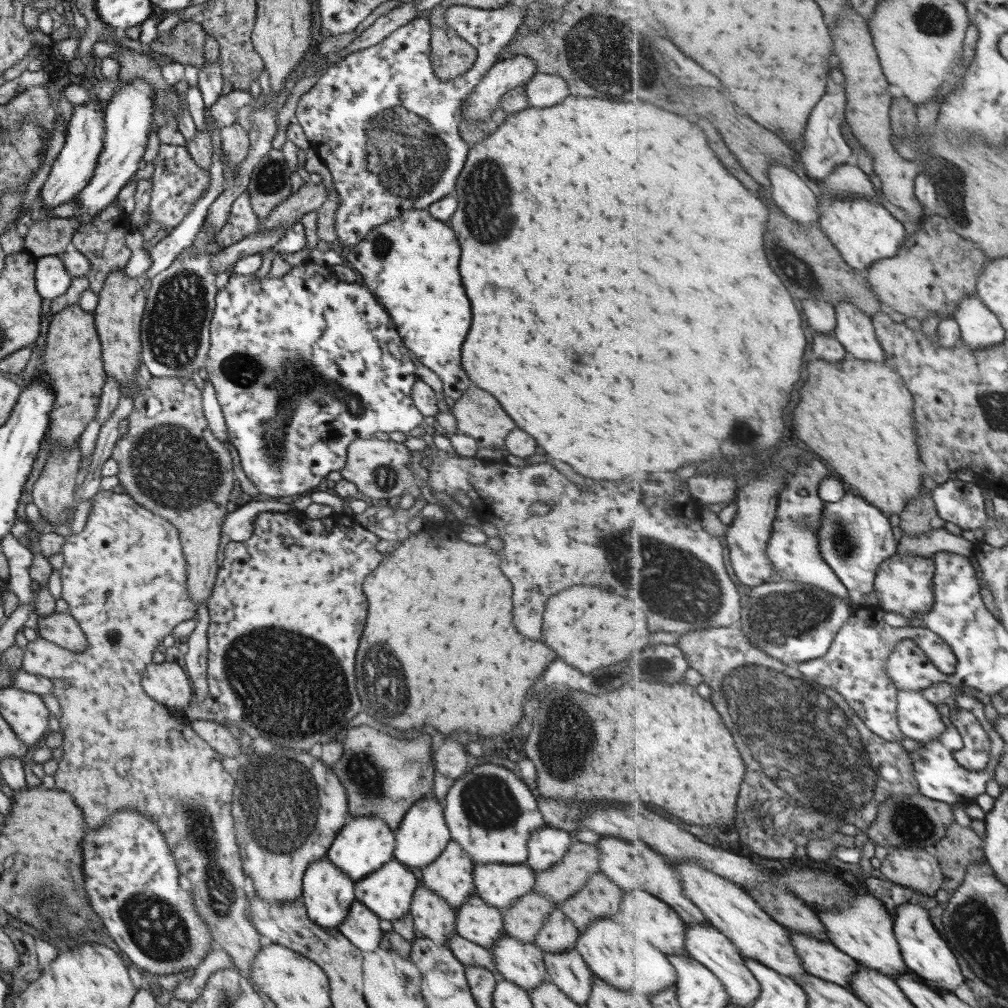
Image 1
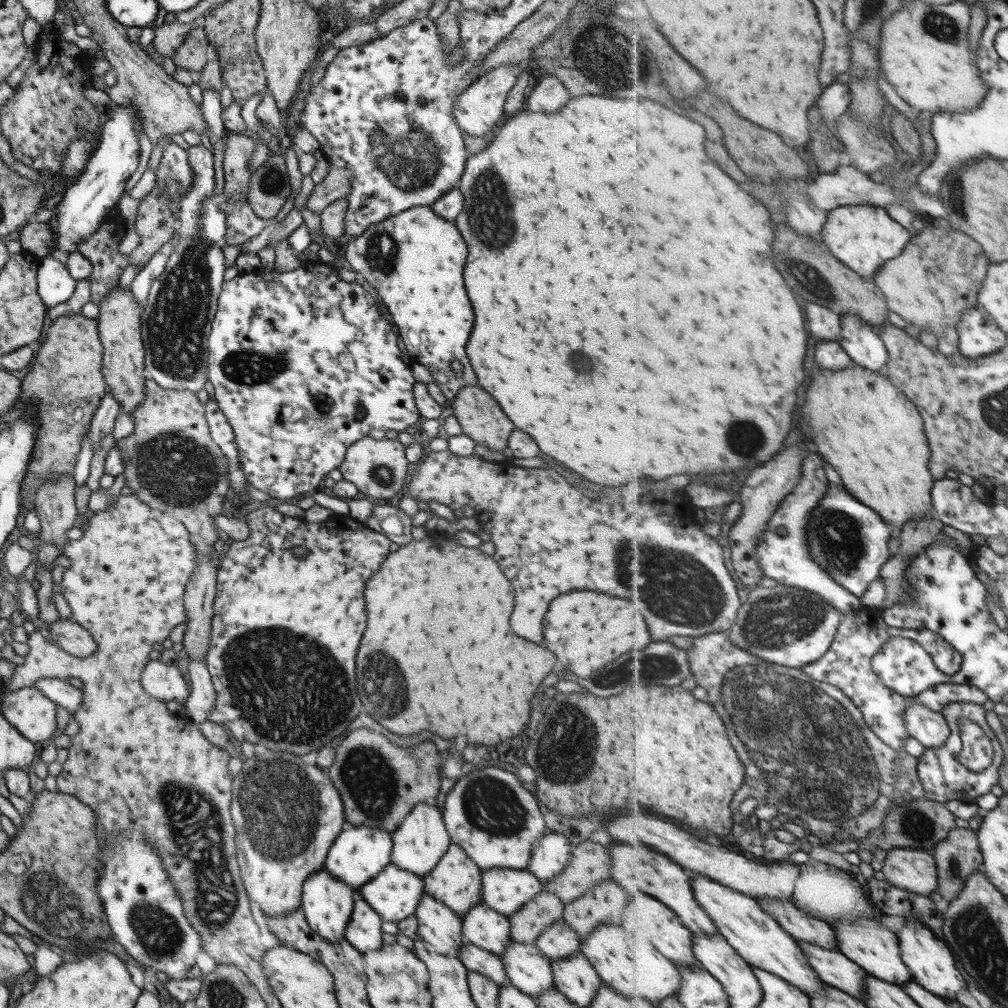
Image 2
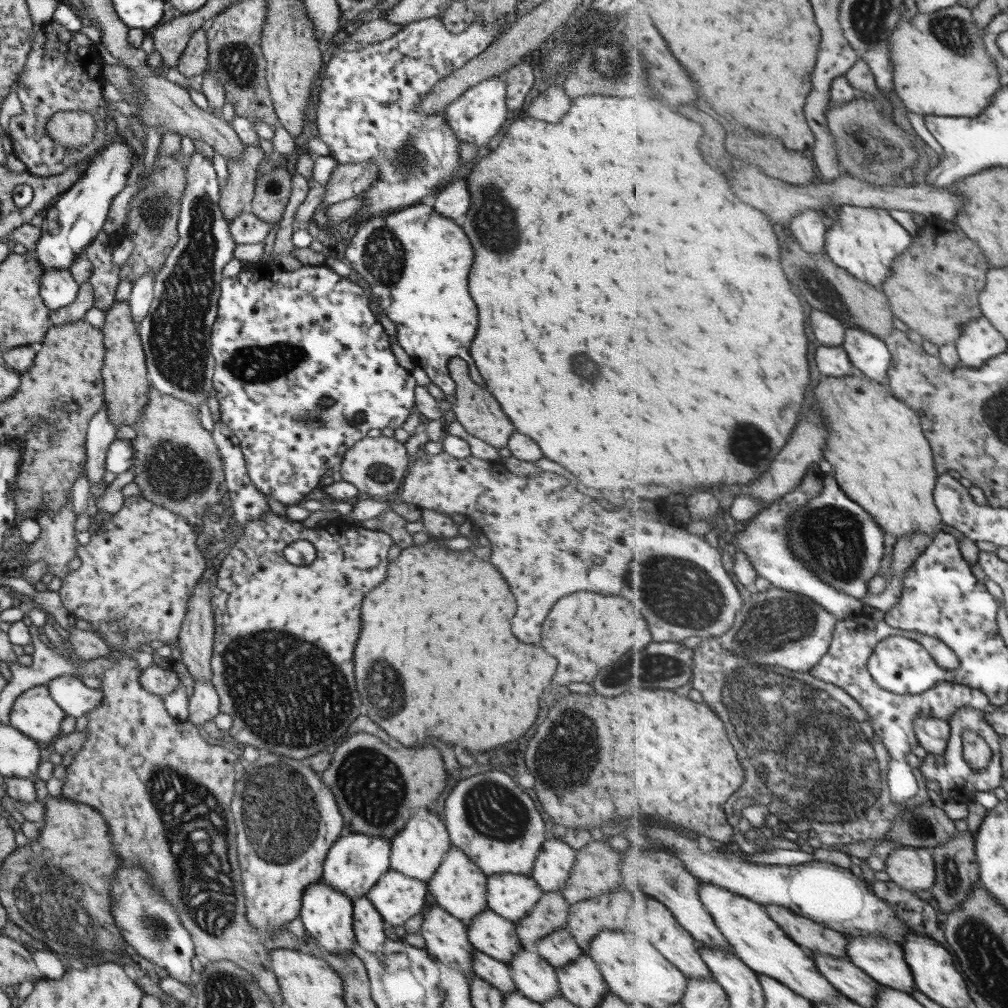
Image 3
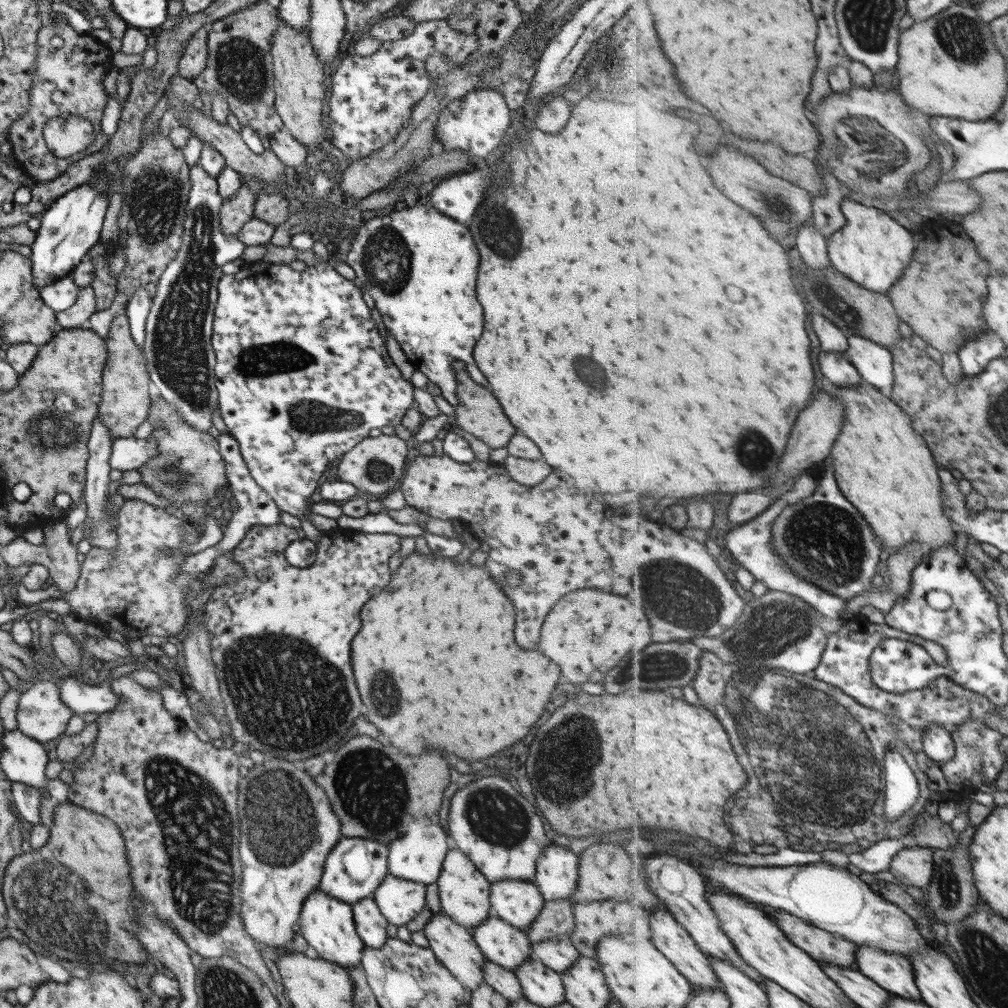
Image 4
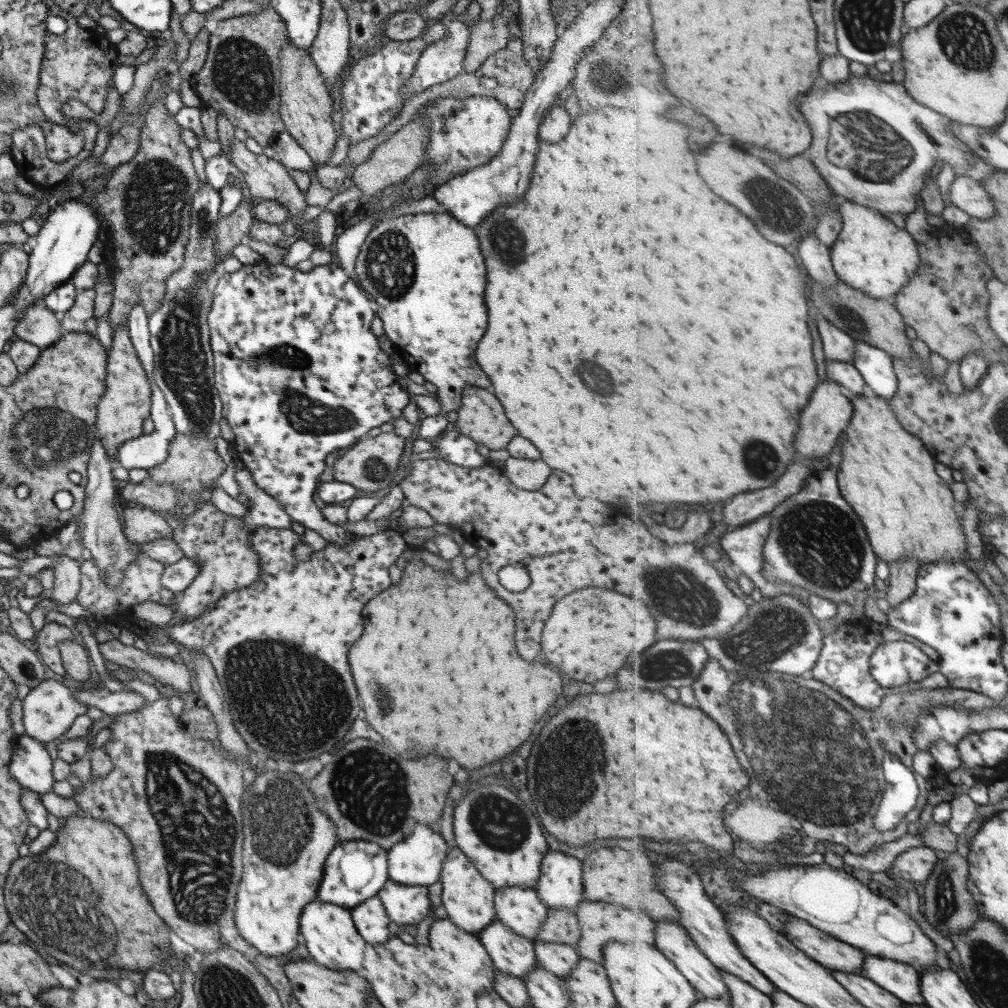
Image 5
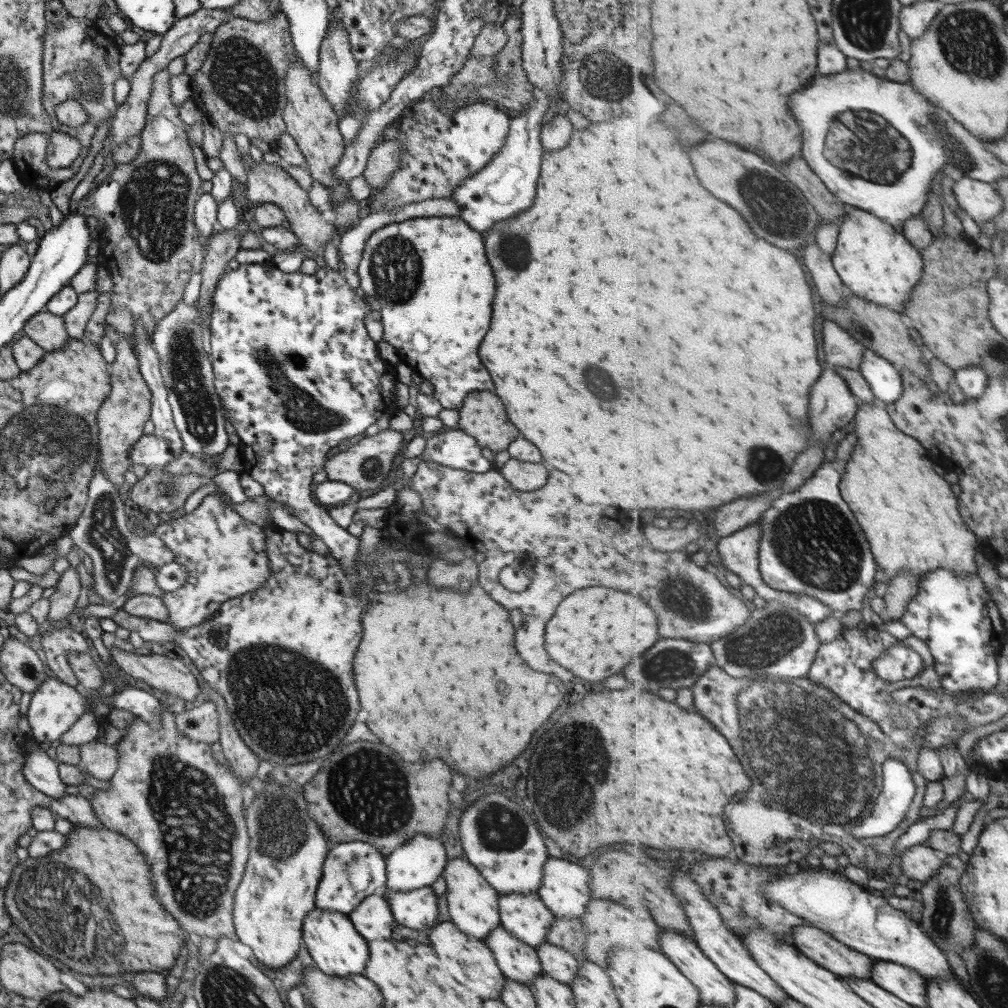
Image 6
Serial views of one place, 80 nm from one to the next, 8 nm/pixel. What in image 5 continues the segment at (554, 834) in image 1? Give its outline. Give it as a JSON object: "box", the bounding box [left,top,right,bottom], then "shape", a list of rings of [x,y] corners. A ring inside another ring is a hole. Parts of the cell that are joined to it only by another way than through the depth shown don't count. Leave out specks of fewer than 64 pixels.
{"box":[533,850,583,912],"shape":[[[547,850],[533,887],[539,900],[549,909],[575,912],[577,904],[583,900],[581,867],[579,859],[565,852]]]}

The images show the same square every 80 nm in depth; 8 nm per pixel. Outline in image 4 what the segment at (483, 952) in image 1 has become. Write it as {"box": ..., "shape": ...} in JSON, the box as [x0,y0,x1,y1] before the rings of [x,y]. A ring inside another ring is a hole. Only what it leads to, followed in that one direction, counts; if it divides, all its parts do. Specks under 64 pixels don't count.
{"box":[482,959,523,1001],"shape":[[[485,959],[482,964],[483,983],[488,984],[509,1001],[523,997],[521,987],[513,971]]]}

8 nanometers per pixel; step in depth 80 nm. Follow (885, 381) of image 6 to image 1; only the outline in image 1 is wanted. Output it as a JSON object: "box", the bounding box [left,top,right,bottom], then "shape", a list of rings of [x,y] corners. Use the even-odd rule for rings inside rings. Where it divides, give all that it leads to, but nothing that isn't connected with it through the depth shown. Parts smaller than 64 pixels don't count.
{"box":[835,301,888,363],"shape":[[[851,301],[839,302],[836,313],[835,335],[848,350],[849,355],[878,363],[888,360],[870,315]]]}

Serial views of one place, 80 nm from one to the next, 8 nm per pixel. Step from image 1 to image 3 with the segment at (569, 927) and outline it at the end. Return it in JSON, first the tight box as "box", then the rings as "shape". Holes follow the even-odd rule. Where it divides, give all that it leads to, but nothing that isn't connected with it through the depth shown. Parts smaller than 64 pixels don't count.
{"box":[534,927,582,968],"shape":[[[561,927],[536,940],[534,948],[553,968],[565,966],[582,952],[567,927]]]}

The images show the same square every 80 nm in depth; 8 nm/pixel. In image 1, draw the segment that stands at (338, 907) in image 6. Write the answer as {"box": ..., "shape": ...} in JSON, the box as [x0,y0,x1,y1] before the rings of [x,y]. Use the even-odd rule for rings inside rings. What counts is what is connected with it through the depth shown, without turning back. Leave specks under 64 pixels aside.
{"box":[325,816,394,882],"shape":[[[348,816],[346,824],[338,830],[331,841],[325,857],[332,865],[335,865],[343,874],[346,874],[355,882],[390,861],[393,849],[394,831],[387,828],[383,820],[376,817],[351,818],[351,816]]]}

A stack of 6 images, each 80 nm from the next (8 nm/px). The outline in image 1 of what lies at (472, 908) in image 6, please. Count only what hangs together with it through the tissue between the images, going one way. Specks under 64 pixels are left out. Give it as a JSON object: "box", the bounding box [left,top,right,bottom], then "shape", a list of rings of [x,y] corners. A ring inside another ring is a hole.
{"box":[419,839,474,909],"shape":[[[449,839],[439,856],[419,870],[419,882],[455,909],[474,894],[472,866],[468,854]]]}

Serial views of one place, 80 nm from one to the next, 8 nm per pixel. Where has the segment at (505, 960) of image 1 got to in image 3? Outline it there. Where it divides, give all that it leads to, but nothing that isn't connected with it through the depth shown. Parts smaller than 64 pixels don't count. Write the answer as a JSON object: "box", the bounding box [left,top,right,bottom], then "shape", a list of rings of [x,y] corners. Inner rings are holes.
{"box":[507,947,559,1004],"shape":[[[522,947],[507,965],[515,990],[525,998],[541,1004],[559,995],[554,968],[535,950]]]}

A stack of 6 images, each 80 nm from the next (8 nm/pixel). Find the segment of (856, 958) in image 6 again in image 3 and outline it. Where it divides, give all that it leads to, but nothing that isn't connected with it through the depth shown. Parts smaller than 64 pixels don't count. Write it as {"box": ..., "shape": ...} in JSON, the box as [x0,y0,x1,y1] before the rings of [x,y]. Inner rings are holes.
{"box":[765,905,849,960],"shape":[[[765,905],[765,909],[771,918],[777,921],[796,943],[799,943],[799,946],[809,952],[819,951],[849,960],[849,938],[843,933],[824,924],[818,924],[784,906]]]}

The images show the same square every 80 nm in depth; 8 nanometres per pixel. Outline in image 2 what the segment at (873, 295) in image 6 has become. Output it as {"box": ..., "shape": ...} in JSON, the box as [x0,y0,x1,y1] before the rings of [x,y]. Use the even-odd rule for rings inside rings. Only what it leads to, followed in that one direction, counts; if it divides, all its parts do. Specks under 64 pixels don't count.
{"box":[822,204,912,280],"shape":[[[865,204],[844,205],[829,211],[822,230],[822,239],[831,252],[863,278],[869,280],[873,280],[887,261],[901,256],[912,235],[905,226],[895,222],[885,208]]]}

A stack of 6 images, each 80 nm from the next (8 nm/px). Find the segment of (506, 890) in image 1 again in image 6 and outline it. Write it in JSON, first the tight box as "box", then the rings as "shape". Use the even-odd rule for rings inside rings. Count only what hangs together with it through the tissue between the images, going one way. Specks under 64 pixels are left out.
{"box":[497,893,554,948],"shape":[[[509,893],[499,894],[497,897],[500,925],[521,942],[536,948],[538,944],[545,943],[545,935],[554,916],[540,901],[536,893]]]}

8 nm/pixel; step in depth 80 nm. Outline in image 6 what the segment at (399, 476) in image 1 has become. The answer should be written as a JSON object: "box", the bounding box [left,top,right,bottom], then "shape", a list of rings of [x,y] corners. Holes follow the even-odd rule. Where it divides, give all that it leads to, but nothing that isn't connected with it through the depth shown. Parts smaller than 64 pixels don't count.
{"box":[322,428,401,491],"shape":[[[389,428],[379,431],[375,435],[362,435],[355,439],[352,446],[332,455],[330,459],[325,459],[322,471],[325,472],[328,479],[344,482],[354,490],[364,491],[379,488],[383,481],[388,480],[387,474],[391,470],[393,458],[397,456],[397,452],[401,448],[401,438],[401,432]]]}

